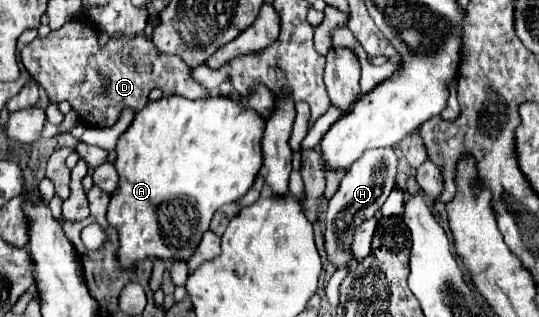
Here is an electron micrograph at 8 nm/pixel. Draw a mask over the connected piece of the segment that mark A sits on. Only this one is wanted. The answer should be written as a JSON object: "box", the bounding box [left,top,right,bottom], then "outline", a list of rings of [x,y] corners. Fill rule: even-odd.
{"box":[107,94,265,270],"outline":[[[219,94],[205,100],[169,96],[149,102],[139,110],[131,126],[117,140],[115,168],[119,172],[119,186],[111,194],[107,208],[107,222],[119,234],[119,266],[127,270],[145,258],[189,262],[201,236],[209,230],[215,210],[223,204],[241,200],[251,188],[261,168],[263,130],[265,120],[255,110]]]}

